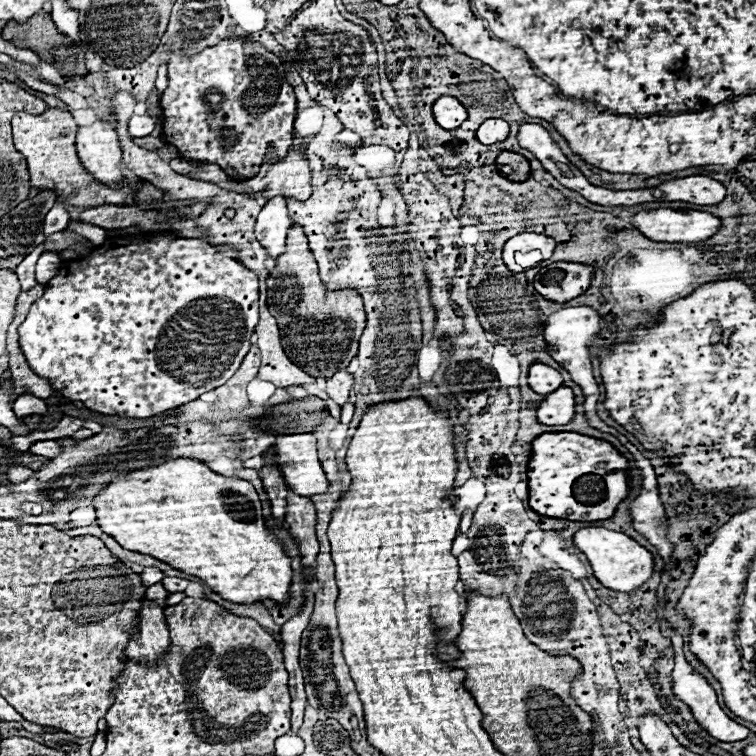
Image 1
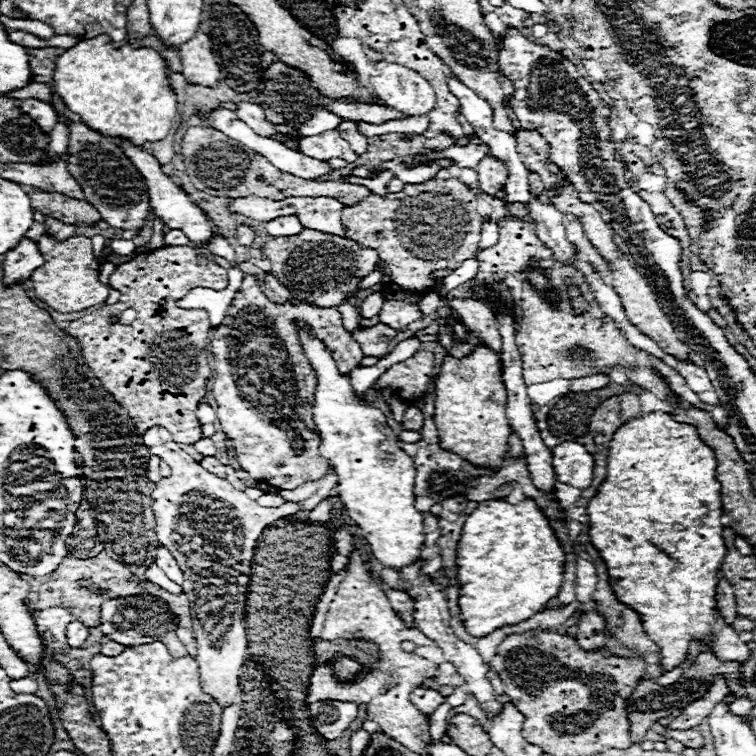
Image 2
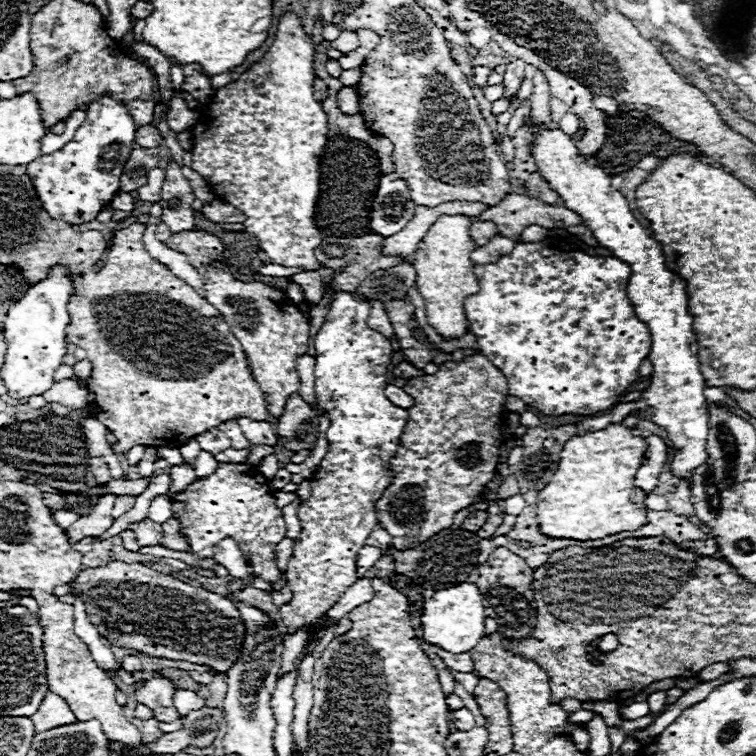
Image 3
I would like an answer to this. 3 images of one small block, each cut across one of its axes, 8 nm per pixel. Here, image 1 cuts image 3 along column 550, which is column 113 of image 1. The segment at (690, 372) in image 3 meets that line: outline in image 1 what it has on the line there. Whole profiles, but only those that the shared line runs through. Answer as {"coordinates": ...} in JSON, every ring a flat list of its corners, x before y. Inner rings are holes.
{"coordinates":[[96,120,90,128,78,128,76,148,82,166,94,176,94,180,114,188,122,184,122,148,110,122]]}

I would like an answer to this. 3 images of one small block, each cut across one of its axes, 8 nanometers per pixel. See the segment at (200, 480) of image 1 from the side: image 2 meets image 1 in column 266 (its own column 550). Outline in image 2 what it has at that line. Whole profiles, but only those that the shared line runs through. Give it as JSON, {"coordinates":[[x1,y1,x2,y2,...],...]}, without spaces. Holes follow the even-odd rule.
{"coordinates":[[486,500,466,518,456,548,456,580,460,582,460,618,464,628,484,638,496,628,512,626,542,612,544,604,560,592,564,552,546,516,532,500,508,504]]}

